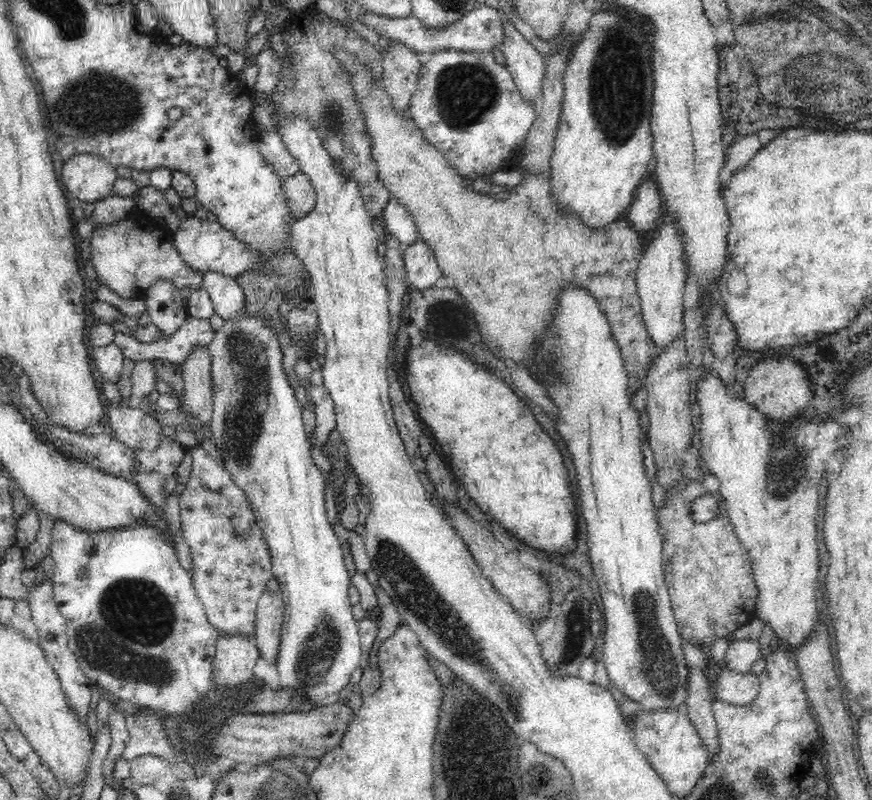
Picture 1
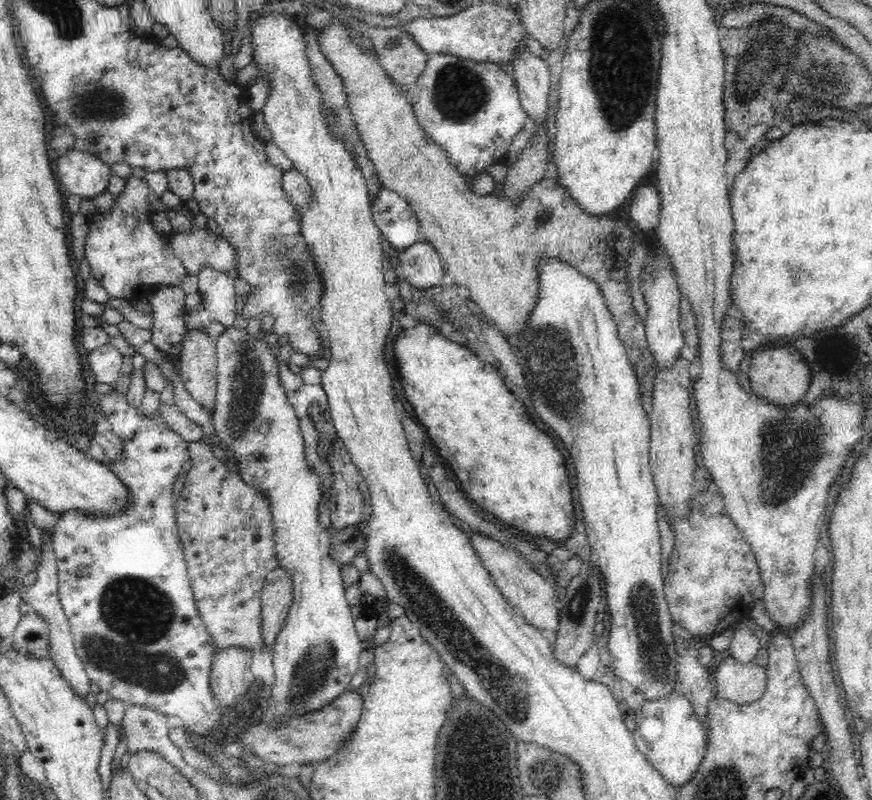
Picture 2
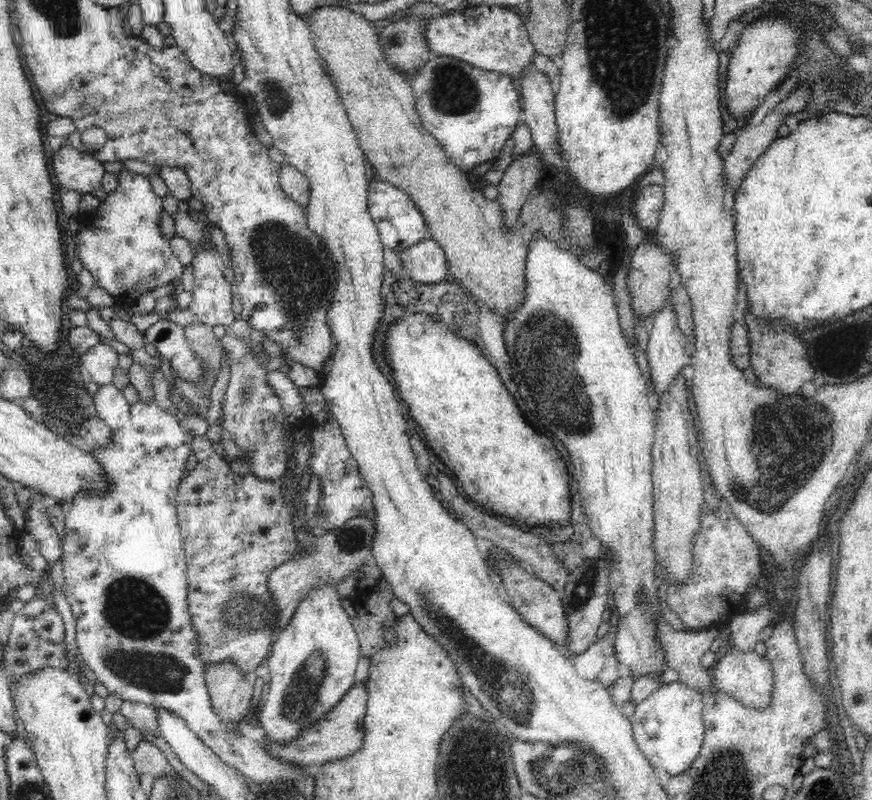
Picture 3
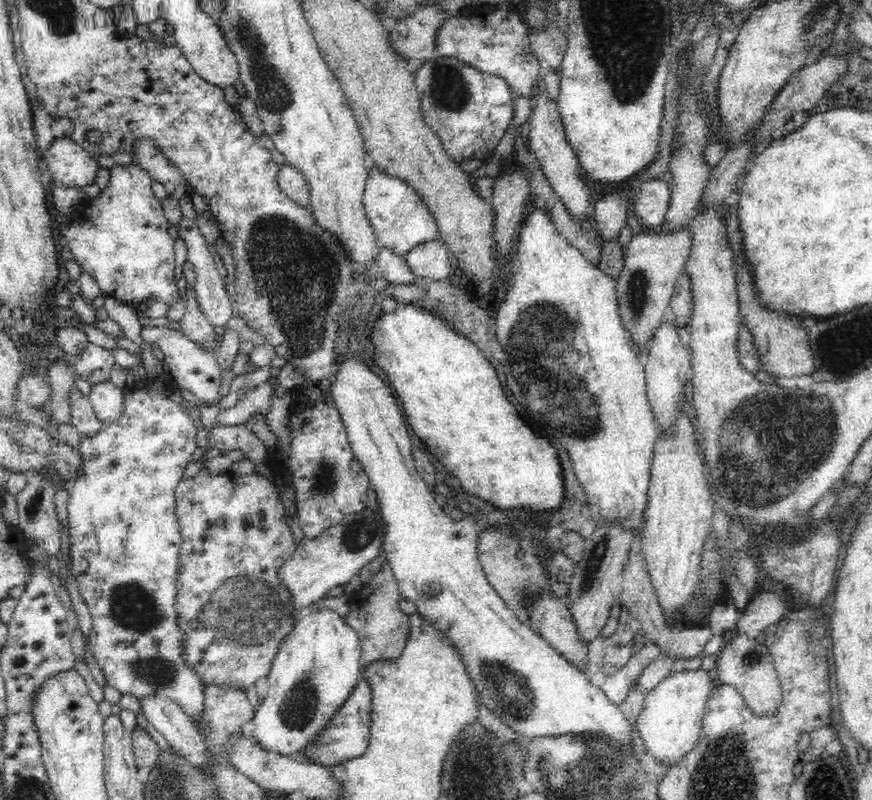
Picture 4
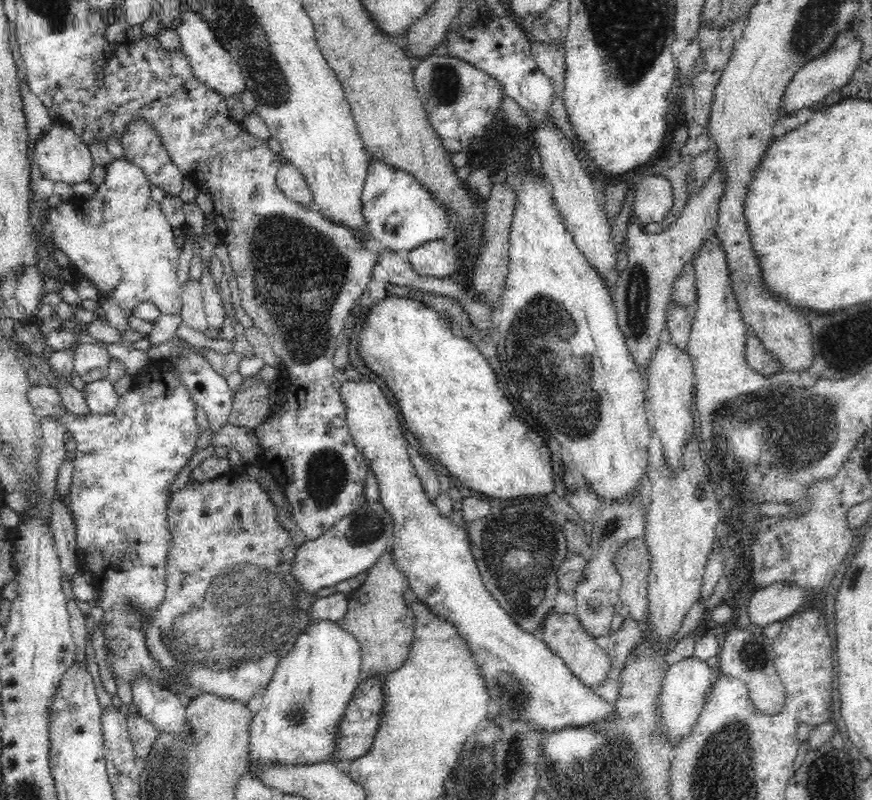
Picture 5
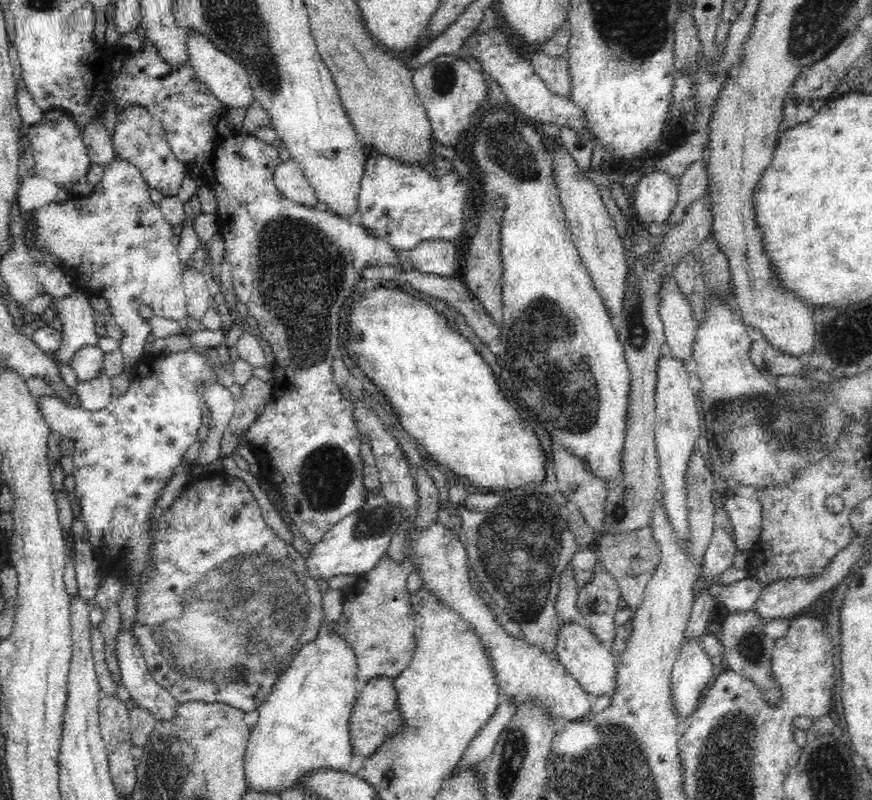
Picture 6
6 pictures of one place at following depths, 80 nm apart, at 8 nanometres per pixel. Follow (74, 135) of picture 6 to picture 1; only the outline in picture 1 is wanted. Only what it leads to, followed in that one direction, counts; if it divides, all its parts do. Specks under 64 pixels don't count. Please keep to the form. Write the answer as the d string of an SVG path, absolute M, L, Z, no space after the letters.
M75 153L64 161L61 184L66 196L82 203L94 203L114 195L115 167L106 159L88 153Z

